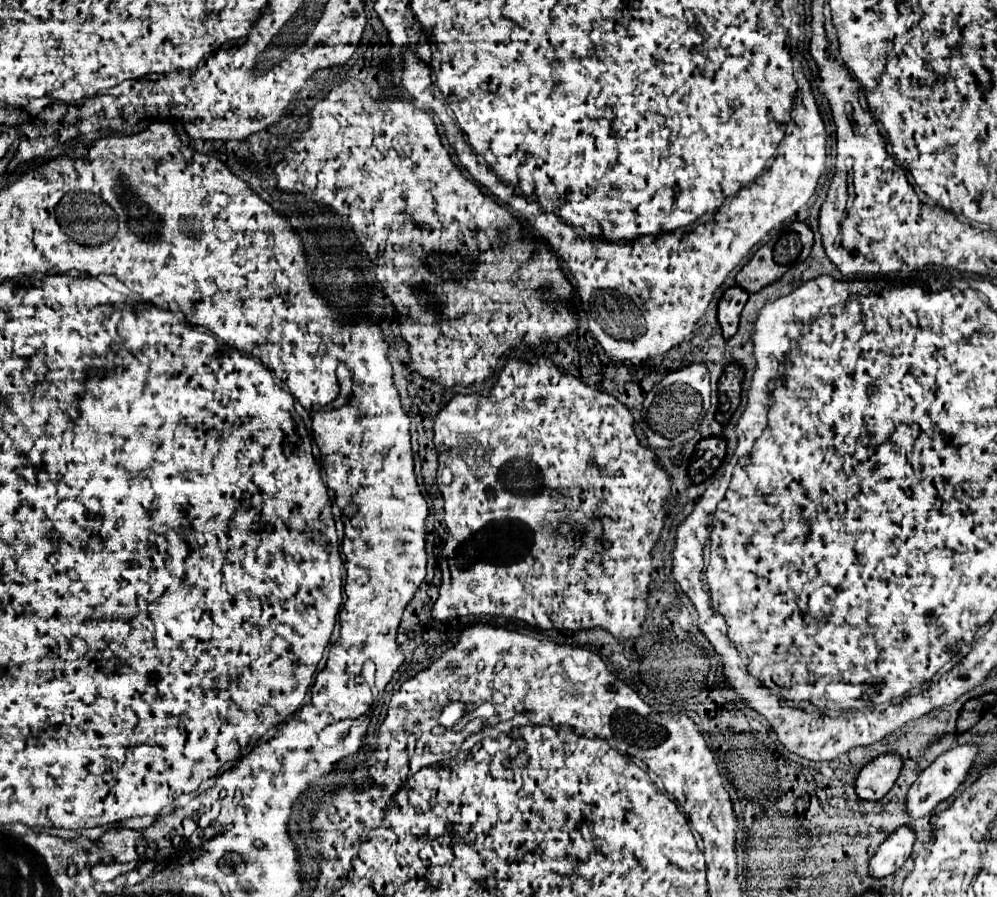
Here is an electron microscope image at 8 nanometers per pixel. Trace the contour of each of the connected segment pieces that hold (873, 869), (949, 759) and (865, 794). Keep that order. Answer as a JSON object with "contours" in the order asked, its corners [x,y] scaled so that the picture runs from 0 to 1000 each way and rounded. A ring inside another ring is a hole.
{"contours":[[[[903,920],[873,958],[873,975],[889,978],[897,973],[913,955],[919,938],[919,926],[913,920]]],[[[969,828],[969,831],[959,831],[955,835],[951,835],[949,839],[945,839],[933,855],[929,855],[923,866],[919,868],[919,873],[913,877],[911,882],[911,893],[909,893],[909,902],[913,906],[915,913],[927,911],[931,909],[943,893],[951,891],[973,864],[973,857],[979,853],[979,846],[983,842],[983,833],[977,828]]],[[[885,839],[877,848],[873,848],[859,868],[859,884],[865,891],[881,893],[885,891],[905,860],[905,844],[903,839]]]]}

